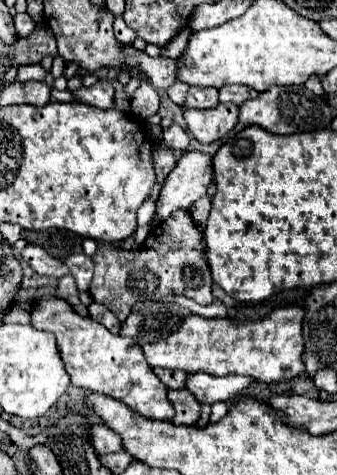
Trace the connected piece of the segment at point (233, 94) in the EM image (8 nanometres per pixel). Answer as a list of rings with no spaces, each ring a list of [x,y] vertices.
[[[223,86],[223,88],[219,88],[221,102],[243,104],[249,98],[251,98],[251,88],[247,88],[247,86]]]

